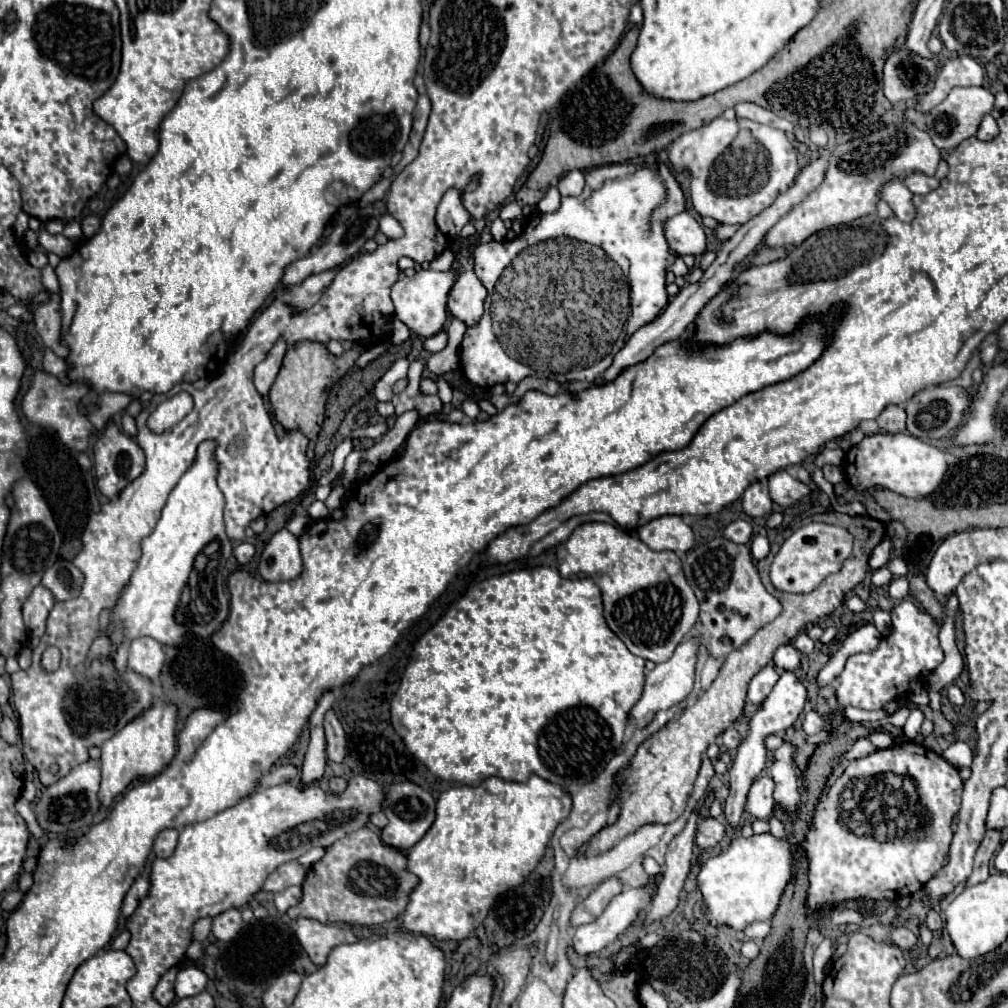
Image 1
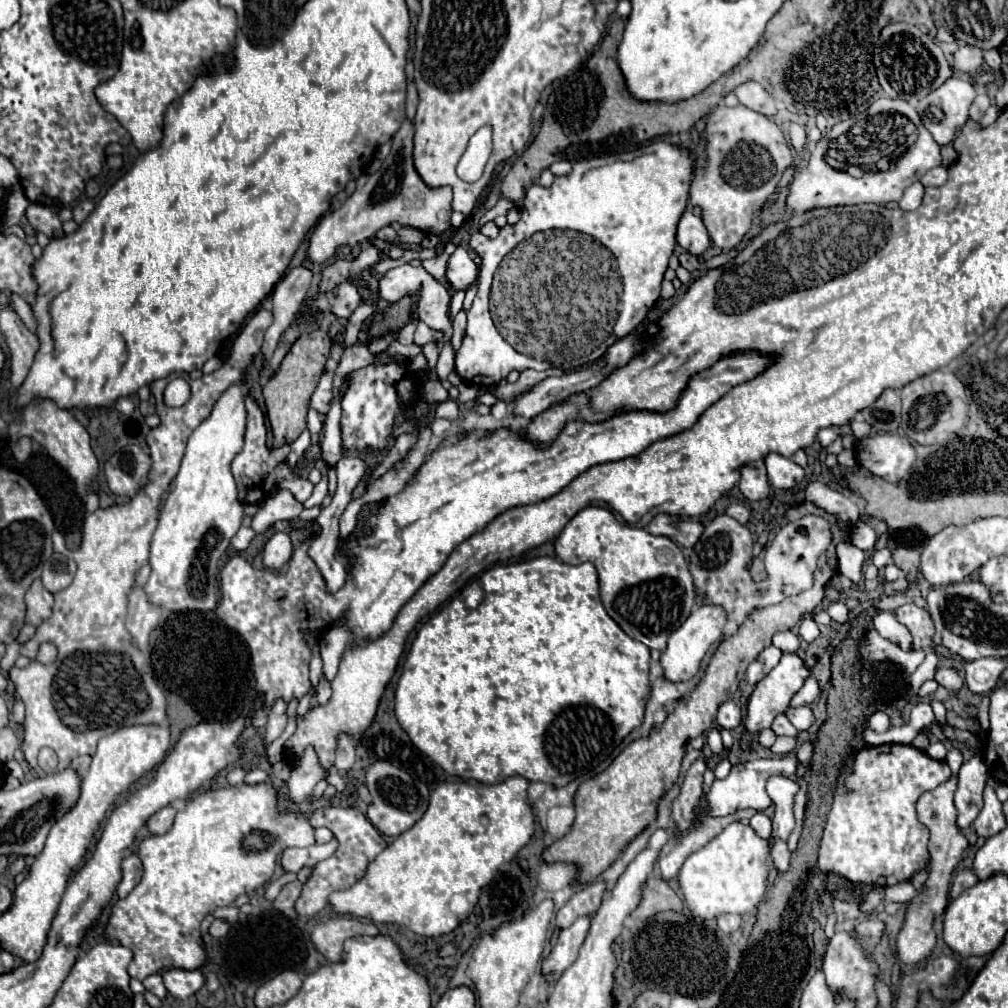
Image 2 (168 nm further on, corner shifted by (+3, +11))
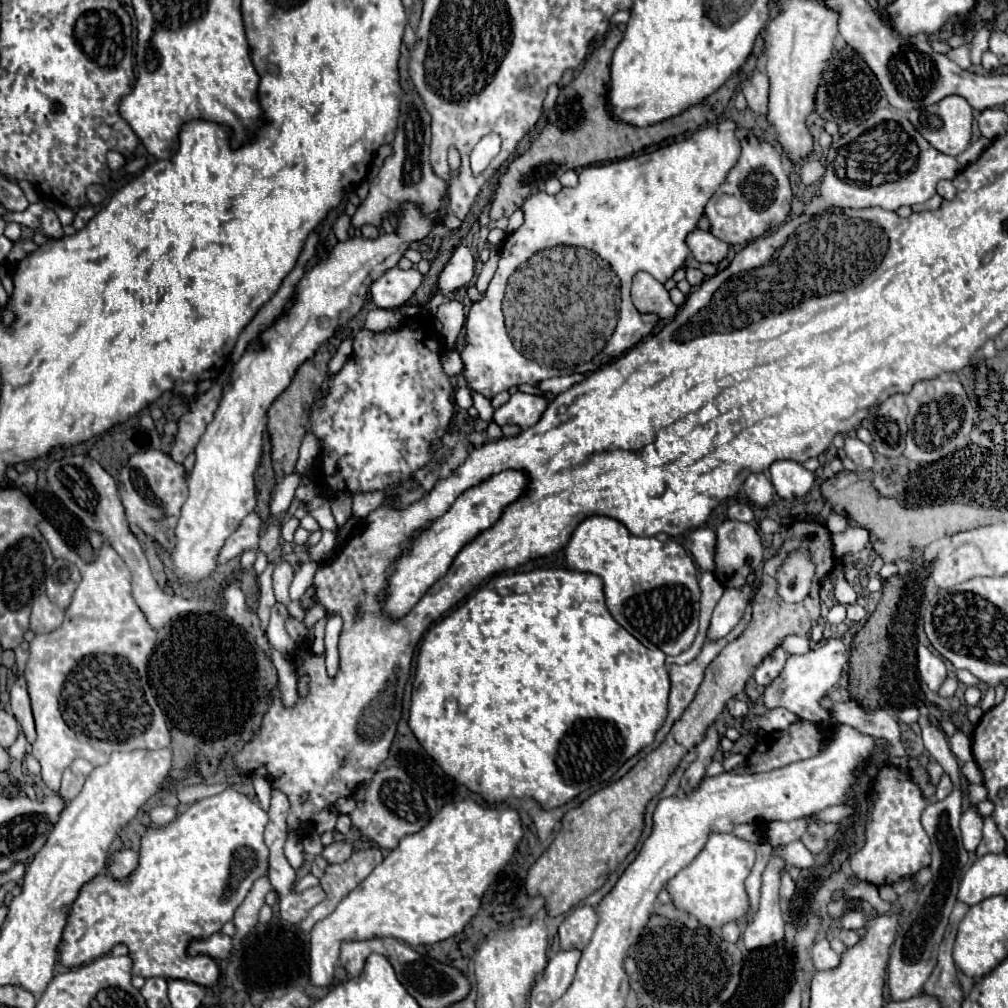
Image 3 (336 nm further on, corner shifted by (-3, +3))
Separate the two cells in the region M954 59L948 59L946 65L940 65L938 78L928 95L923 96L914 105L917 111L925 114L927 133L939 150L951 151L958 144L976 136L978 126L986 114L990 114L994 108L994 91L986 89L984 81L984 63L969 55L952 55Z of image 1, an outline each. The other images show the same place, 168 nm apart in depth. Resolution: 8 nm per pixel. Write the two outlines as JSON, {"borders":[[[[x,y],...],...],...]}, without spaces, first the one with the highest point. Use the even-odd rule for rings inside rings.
{"borders":[[[[952,55],[946,65],[940,65],[938,78],[928,95],[923,96],[914,105],[922,114],[928,113],[935,105],[941,103],[953,87],[979,87],[986,85],[984,81],[984,63],[969,55]]],[[[988,86],[979,87],[953,87],[941,103],[935,105],[925,114],[925,123],[927,125],[927,133],[932,138],[932,142],[939,150],[951,151],[958,144],[976,136],[978,126],[982,118],[986,114],[990,114],[994,108],[995,94],[994,91],[988,91]]]]}

